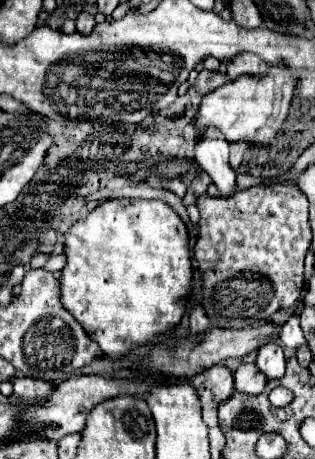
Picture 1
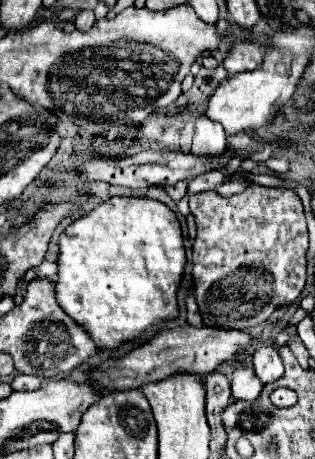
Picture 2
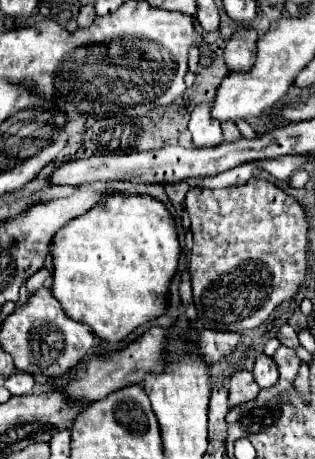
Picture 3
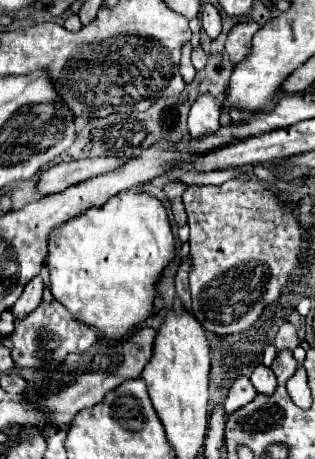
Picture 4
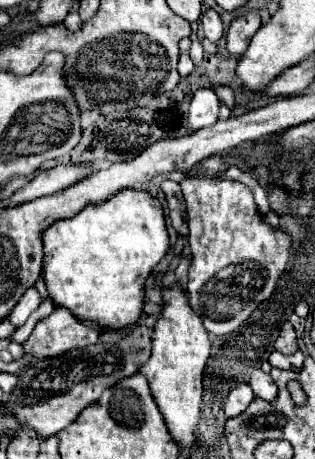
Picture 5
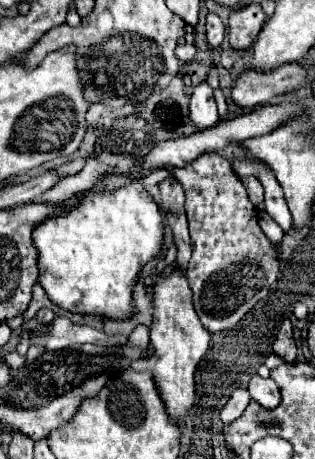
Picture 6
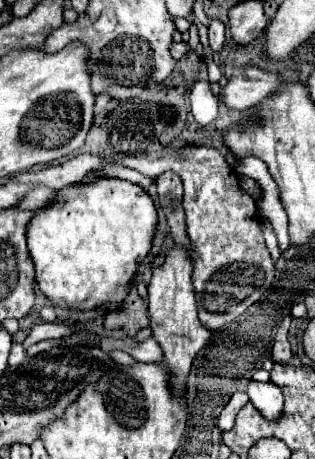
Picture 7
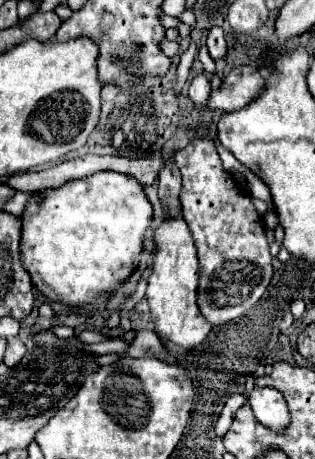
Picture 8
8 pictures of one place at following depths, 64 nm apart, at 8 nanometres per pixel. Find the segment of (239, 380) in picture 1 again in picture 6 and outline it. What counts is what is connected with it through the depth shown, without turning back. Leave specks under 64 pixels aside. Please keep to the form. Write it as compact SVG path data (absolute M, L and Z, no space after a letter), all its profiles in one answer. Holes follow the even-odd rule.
M244 388L234 390L232 398L228 400L228 404L226 404L226 406L222 408L222 412L220 412L220 420L222 420L224 424L234 422L236 418L240 418L240 414L242 414L242 412L244 412L244 408L248 406L248 402L250 402L248 390L244 390Z

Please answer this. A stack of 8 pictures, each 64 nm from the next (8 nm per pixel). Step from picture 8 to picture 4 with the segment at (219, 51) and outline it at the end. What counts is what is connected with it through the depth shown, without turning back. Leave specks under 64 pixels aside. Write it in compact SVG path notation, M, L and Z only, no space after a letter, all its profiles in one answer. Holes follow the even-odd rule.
M204 2L204 10L202 10L200 20L202 20L202 30L208 34L208 38L216 40L220 36L220 32L222 32L222 22L220 22L218 10L212 4Z

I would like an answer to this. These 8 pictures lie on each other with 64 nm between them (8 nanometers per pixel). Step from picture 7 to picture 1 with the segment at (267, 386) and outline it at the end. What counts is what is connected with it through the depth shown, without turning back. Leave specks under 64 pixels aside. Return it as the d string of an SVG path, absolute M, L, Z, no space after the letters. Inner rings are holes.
M268 344L268 346L258 348L256 366L268 380L274 380L274 378L284 376L286 356L284 356L284 352L282 352L282 348L278 344Z

